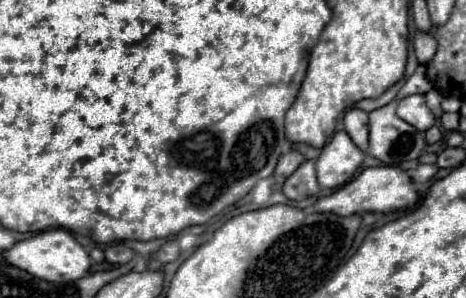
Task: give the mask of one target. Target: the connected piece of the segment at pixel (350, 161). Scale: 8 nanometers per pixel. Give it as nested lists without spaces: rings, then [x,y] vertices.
[[[346,131],[334,133],[334,137],[322,147],[316,159],[316,175],[320,187],[336,189],[348,183],[362,165],[364,153],[350,141]]]

